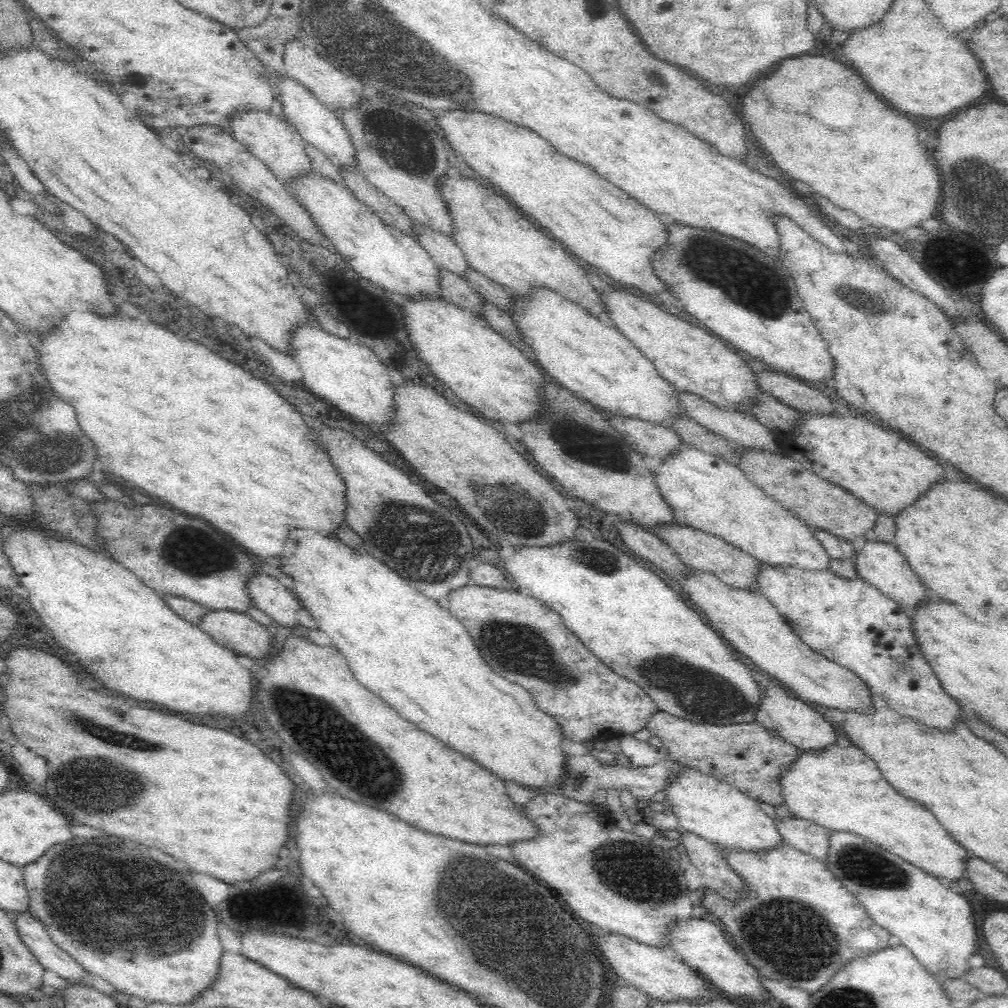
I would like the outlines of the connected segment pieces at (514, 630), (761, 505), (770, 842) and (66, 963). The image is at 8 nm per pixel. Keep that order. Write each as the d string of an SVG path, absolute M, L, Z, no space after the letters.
M470 584L455 590L447 604L446 609L467 628L492 670L528 690L540 709L562 724L569 740L581 743L608 734L617 734L619 737L632 734L647 728L648 721L662 712L640 684L622 676L600 658L596 658L596 654L582 639L566 626L561 614L527 591L500 590Z
M687 446L682 452L666 459L655 470L655 482L661 496L674 509L676 520L681 526L688 525L702 532L712 534L753 556L764 565L774 568L794 567L813 573L830 571L831 556L816 538L815 531L791 510L784 508L768 496L736 465L728 464L716 455L706 454Z
M688 769L671 784L666 793L666 798L673 805L673 812L680 818L679 826L708 842L713 842L724 852L768 854L786 843L776 822L762 811L760 801L742 794L736 787L720 782L714 777Z
M31 913L17 915L16 924L20 936L38 957L40 964L46 970L56 972L71 985L82 987L93 987L94 981L98 979L80 964L69 952L60 948L48 934L39 919L34 918Z

